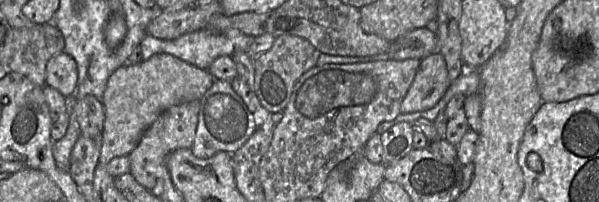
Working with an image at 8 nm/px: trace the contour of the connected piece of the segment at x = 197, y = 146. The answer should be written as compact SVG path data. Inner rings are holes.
M214 79L212 86L203 94L199 102L196 134L191 146L196 157L209 158L219 151L232 154L251 137L257 128L253 113L233 90L230 81Z

